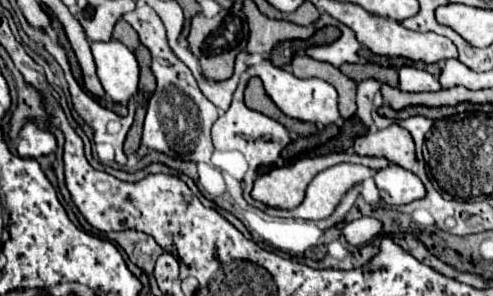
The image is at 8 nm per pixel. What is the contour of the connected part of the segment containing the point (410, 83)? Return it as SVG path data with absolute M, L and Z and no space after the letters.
M402 66L398 74L400 74L398 88L402 92L438 92L440 90L440 82L432 74L418 70L414 66Z

